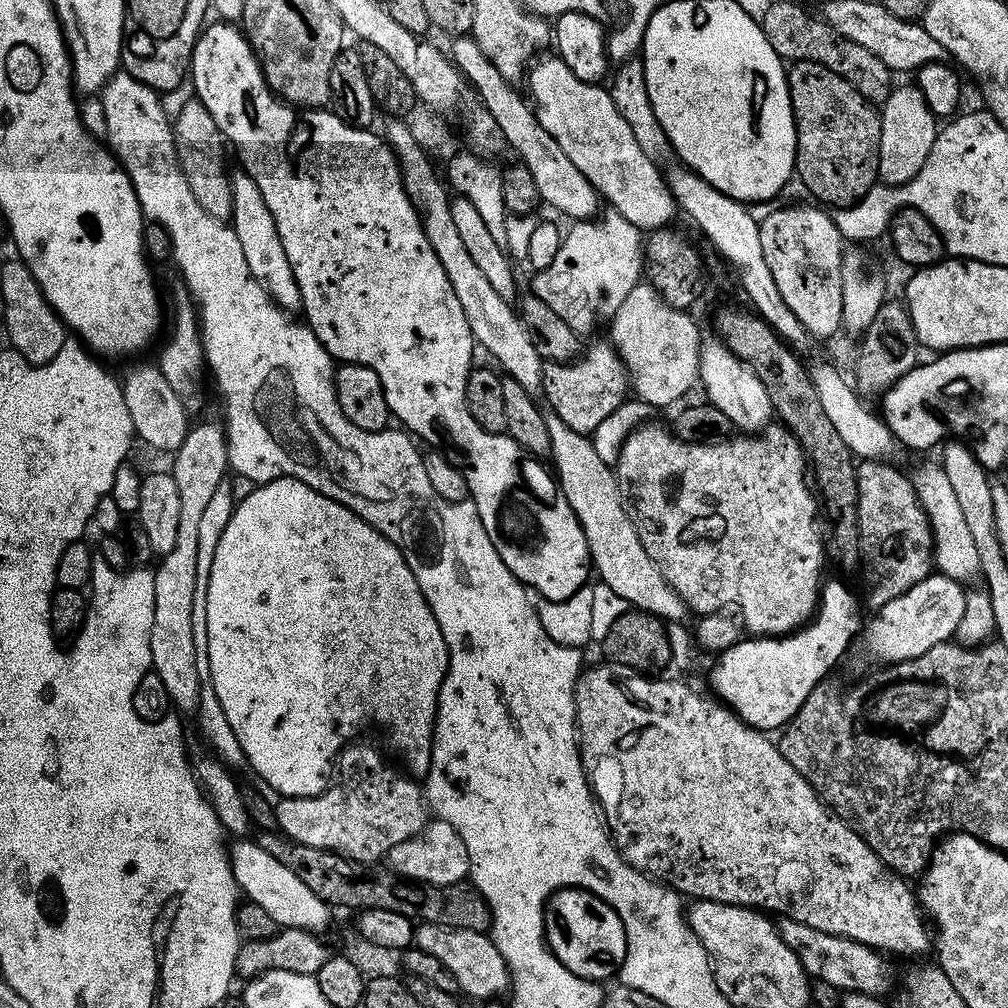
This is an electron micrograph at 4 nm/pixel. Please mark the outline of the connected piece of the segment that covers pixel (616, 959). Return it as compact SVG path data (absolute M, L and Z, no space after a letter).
M561 888L551 896L544 910L544 935L547 937L549 949L557 956L558 962L562 962L567 970L582 979L607 982L606 980L611 976L615 977L620 967L624 965L628 943L618 914L601 896L596 896L584 888Z

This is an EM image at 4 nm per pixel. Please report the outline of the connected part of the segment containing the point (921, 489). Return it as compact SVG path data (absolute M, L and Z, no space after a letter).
M939 463L924 464L916 473L911 473L910 479L932 526L934 564L939 575L949 576L950 579L961 582L977 579L980 576L978 550L974 546L974 537L970 535L970 529L966 526L962 505L950 486L950 478L946 478L946 470Z

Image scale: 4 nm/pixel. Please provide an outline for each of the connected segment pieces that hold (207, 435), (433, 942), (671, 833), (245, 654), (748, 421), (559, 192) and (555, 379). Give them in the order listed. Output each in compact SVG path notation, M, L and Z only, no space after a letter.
M219 423L189 427L186 442L171 457L170 471L174 486L178 486L180 500L178 539L174 550L159 557L160 565L154 571L154 626L150 626L151 671L162 678L171 707L195 713L200 706L200 683L194 654L194 585L198 575L198 521L210 503L214 490L225 483L229 475L228 439Z
M421 923L413 933L413 941L415 947L433 955L438 962L442 962L450 970L461 993L466 992L474 998L490 998L509 989L510 977L505 960L487 933Z
M608 668L581 671L580 679L576 682L576 731L580 741L580 756L584 759L584 770L590 774L592 792L600 801L600 810L616 842L616 849L622 853L627 864L632 864L639 872L675 888L681 897L692 896L693 901L716 900L720 904L763 910L768 914L777 912L777 917L802 922L802 926L814 926L814 930L822 930L826 934L862 942L866 947L875 948L884 954L897 952L900 956L920 956L928 947L933 947L934 940L930 935L925 913L921 909L917 893L908 889L909 881L900 873L887 868L875 850L821 801L817 792L806 782L806 778L802 778L802 774L798 774L798 770L794 770L794 766L786 762L779 747L773 741L771 744L763 731L744 723L719 699L695 692L690 685L683 684L683 679L656 680L660 678L649 678L644 674L615 676L611 672L613 669Z
M283 476L277 480L271 480L265 484L253 487L251 490L253 492L241 504L239 501L233 507L230 522L226 522L226 531L223 532L222 538L218 542L218 550L214 550L214 566L210 566L210 582L206 586L206 638L208 639L211 685L218 702L222 706L222 710L226 714L226 722L230 722L230 730L234 730L234 734L238 738L238 746L242 746L247 767L252 767L261 776L259 779L263 783L270 785L281 797L317 796L319 792L323 792L325 788L329 787L330 779L328 780L328 775L331 772L333 775L334 761L344 751L346 745L355 741L359 737L356 735L367 724L377 724L378 727L385 728L388 731L389 742L404 755L404 760L408 763L409 768L407 768L407 771L416 778L427 777L430 770L430 762L432 761L432 739L434 738L434 726L436 725L438 694L444 681L444 675L448 672L448 647L442 638L442 630L438 630L438 622L434 618L434 614L418 586L418 578L414 578L414 570L410 570L410 566L406 566L406 558L402 558L402 554L398 550L398 546L394 546L394 542L390 542L381 532L374 530L374 526L370 526L365 520L358 518L358 514L354 514L346 506L342 506L338 502L326 498L318 490L306 486L306 482Z
M719 338L705 339L700 345L700 379L699 383L704 384L704 392L707 403L718 406L718 410L722 410L722 414L726 414L726 418L730 418L733 429L739 430L744 434L759 434L773 423L774 413L772 403L770 402L770 394L766 394L766 386L762 386L762 382L758 382L758 374L754 374L754 370L750 370L750 366L746 362L742 362L735 354L728 349L727 344Z
M460 35L451 41L450 59L459 70L460 75L474 91L480 95L479 103L498 122L498 130L502 130L505 145L517 152L519 163L525 164L534 174L534 183L538 185L538 194L545 205L557 208L564 216L569 216L572 222L593 219L601 211L602 197L592 183L570 162L570 157L562 151L562 146L554 142L554 138L546 131L546 126L538 122L533 105L527 99L523 100L515 92L514 84L498 72L496 66L482 52L478 42L471 35Z
M607 339L596 340L589 348L587 345L583 349L579 358L567 364L545 363L542 370L540 391L548 412L558 414L558 418L562 418L562 422L566 422L566 426L570 426L570 430L578 430L578 434L588 436L595 432L598 426L602 426L602 422L606 422L606 418L610 418L610 414L614 414L614 410L618 410L620 404L629 399L630 377L628 367L620 361L619 354Z

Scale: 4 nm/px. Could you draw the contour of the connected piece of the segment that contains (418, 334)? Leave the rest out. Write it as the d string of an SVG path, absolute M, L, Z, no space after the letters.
M217 22L209 23L196 39L196 45L192 51L192 66L190 69L190 84L196 87L195 99L200 100L210 110L210 118L218 122L218 130L221 137L229 145L237 144L240 147L240 160L242 171L254 178L258 185L266 206L274 218L274 226L278 226L278 238L282 238L282 246L286 250L286 258L290 261L290 270L294 270L294 282L298 282L300 291L300 308L304 312L303 319L309 330L318 338L322 347L332 355L333 361L346 364L361 364L370 366L374 374L378 374L378 382L382 382L382 390L386 394L386 406L393 417L401 420L403 427L413 437L425 440L432 450L443 452L458 470L462 470L462 478L466 478L468 495L478 510L478 518L482 518L482 526L486 526L486 534L490 534L490 542L494 542L494 550L506 562L506 566L525 588L538 594L537 597L545 601L568 600L580 588L589 583L590 557L586 546L586 534L582 534L582 526L570 510L570 502L566 502L560 485L553 473L547 467L543 468L537 457L526 454L518 442L514 442L507 435L498 432L487 432L474 422L474 418L468 409L468 403L464 397L466 390L466 378L474 367L472 361L472 348L474 341L470 322L466 322L466 314L462 314L462 302L458 302L458 294L454 294L454 286L450 286L450 278L446 278L446 270L442 270L442 262L438 262L438 254L434 254L434 246L424 233L424 224L420 220L420 214L410 202L410 198L404 189L404 179L400 173L400 163L396 161L396 153L388 145L383 135L375 136L375 131L367 128L355 128L344 120L341 120L332 110L304 110L299 114L293 105L279 99L275 92L268 87L264 71L260 69L260 61L256 53L252 51L247 36L235 23Z

